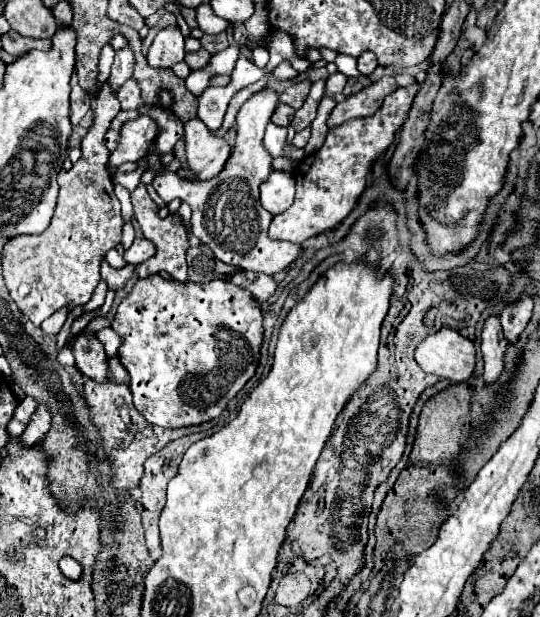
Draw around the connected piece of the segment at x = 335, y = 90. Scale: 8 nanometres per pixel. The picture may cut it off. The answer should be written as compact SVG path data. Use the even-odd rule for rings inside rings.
M337 71L337 73L333 73L333 75L329 75L329 77L327 77L325 95L331 95L331 97L339 95L339 93L343 91L345 83L347 83L347 75L343 75L343 73L339 73L339 71Z

